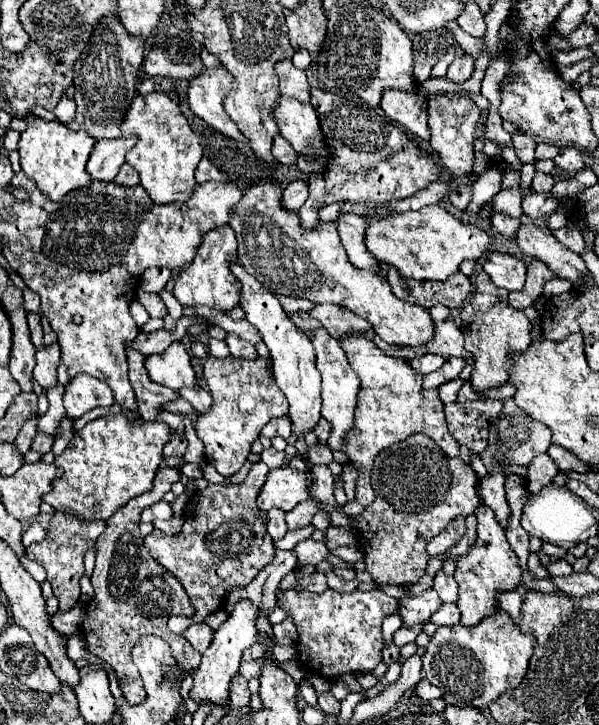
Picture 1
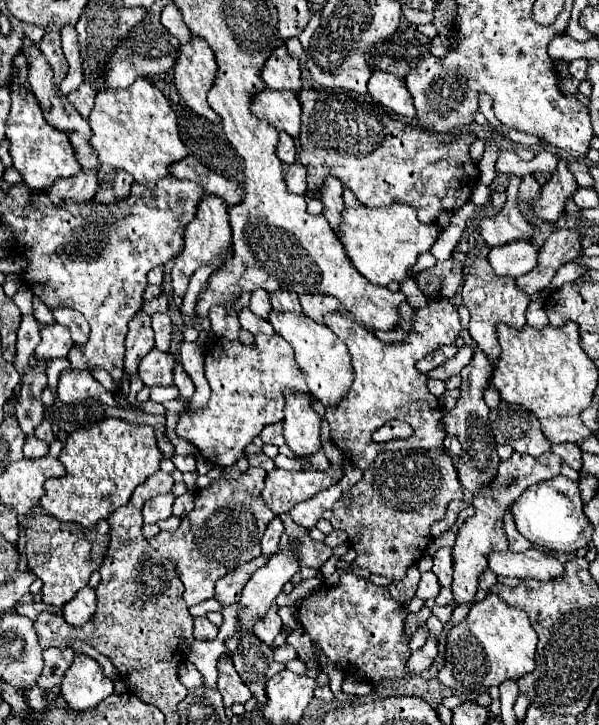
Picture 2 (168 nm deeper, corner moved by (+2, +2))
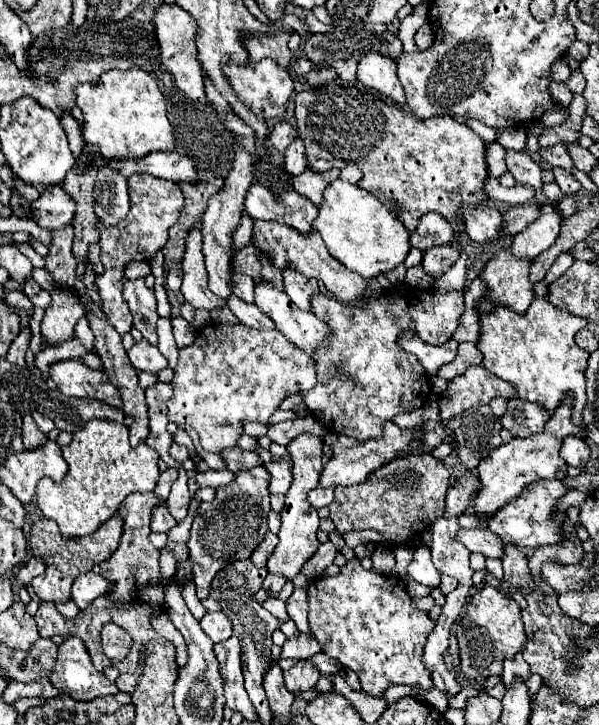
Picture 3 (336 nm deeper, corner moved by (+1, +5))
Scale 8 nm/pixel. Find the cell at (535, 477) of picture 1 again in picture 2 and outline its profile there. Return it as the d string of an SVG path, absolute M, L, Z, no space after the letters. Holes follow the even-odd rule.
M546 452L538 458L532 458L528 454L514 454L510 460L500 462L498 478L494 480L494 486L490 486L490 490L480 490L478 494L474 494L476 514L472 518L468 518L464 522L464 526L460 528L460 532L456 536L454 552L452 552L452 558L454 558L452 592L454 592L456 604L472 604L476 598L476 592L478 592L478 578L488 568L488 556L492 552L508 552L508 538L506 538L504 528L502 528L504 510L528 486L538 484L542 480L550 480L556 474L560 474L560 466L562 466L562 460L552 452Z

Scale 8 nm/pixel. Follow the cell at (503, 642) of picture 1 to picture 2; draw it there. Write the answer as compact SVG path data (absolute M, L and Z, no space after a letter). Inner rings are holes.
M488 594L484 600L474 602L464 622L456 624L446 636L444 666L438 672L438 682L452 688L462 700L476 700L478 694L486 692L492 686L500 686L506 680L520 680L524 674L534 670L534 652L536 652L536 632L524 610L506 606L498 594Z

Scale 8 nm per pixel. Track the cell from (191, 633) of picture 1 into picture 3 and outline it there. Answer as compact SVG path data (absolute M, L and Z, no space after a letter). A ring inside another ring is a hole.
M215 611L215 613L205 613L205 617L199 621L203 631L209 635L209 639L213 643L223 643L233 635L231 629L231 621L223 611Z

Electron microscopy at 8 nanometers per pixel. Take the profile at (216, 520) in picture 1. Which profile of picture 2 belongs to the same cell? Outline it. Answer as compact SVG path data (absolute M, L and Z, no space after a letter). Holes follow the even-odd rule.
M250 466L248 472L244 472L240 478L236 480L222 480L220 484L210 484L202 490L198 490L194 494L194 510L188 512L186 516L182 516L182 522L176 530L172 532L158 532L154 538L148 538L148 544L160 552L164 558L174 560L176 572L184 584L184 602L188 608L192 608L194 604L208 600L214 596L214 582L228 574L230 570L234 570L234 566L240 566L248 560L252 560L254 556L260 554L260 538L268 526L268 522L274 518L274 512L264 504L262 500L262 488L264 488L264 478L266 478L266 470L262 468L254 468Z

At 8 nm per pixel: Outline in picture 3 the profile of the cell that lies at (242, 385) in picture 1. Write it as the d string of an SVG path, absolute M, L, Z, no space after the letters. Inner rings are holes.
M209 323L195 333L193 345L179 349L179 363L171 381L173 397L167 401L167 417L179 427L197 431L205 451L221 453L223 449L237 445L237 439L243 433L243 421L259 421L265 425L287 395L307 391L315 381L313 359L295 347L281 331L255 331L241 323Z

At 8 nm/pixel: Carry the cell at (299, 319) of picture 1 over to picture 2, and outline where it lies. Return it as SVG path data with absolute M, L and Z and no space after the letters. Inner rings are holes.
M280 290L280 292L271 293L271 304L273 310L277 312L294 312L302 314L298 295L290 290Z

